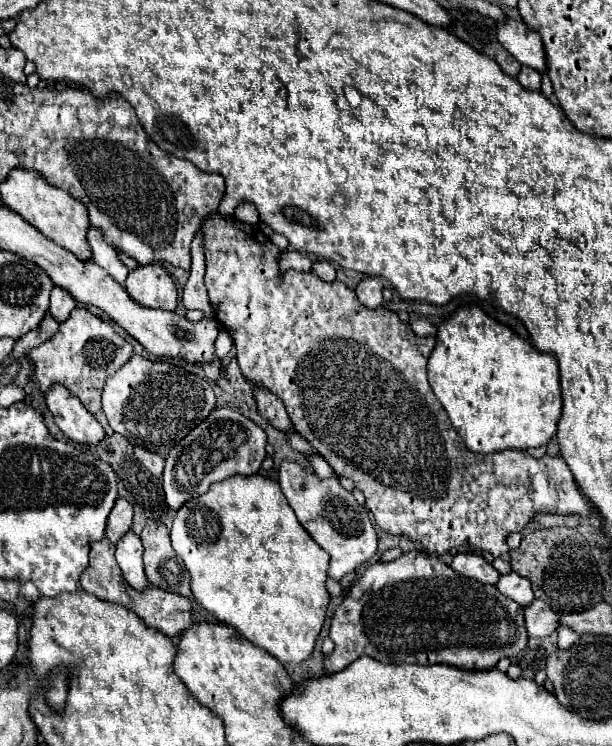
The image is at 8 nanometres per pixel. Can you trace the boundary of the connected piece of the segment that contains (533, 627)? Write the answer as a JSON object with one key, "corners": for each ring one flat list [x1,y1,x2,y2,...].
{"corners":[[534,600,524,606,524,620,528,636,550,636,558,628,558,614,554,614,544,600]]}

